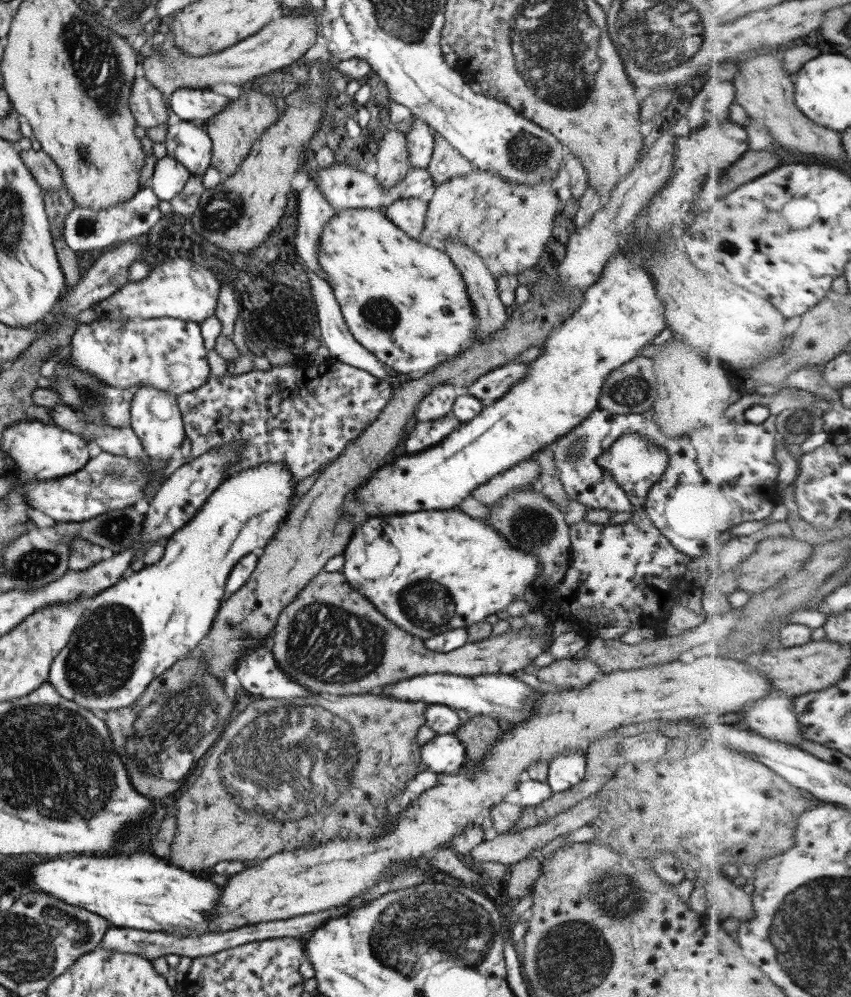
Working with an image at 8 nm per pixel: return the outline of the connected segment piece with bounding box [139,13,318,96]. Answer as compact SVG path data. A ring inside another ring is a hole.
M311 14L302 16L277 16L256 34L238 41L234 46L212 55L192 57L174 45L169 33L163 29L157 41L148 45L139 60L139 72L164 96L178 89L212 88L216 84L242 85L257 76L284 68L304 58L316 45L317 18Z

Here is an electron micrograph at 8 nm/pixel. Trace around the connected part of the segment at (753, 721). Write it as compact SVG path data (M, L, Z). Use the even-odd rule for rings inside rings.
M776 694L760 700L752 710L743 710L745 730L802 748L801 744L807 738L795 711L794 700L795 697L787 694Z

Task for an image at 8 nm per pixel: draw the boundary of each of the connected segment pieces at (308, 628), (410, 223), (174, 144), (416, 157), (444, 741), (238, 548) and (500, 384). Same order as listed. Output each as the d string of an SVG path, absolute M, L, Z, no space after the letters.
M323 570L319 572L315 577L303 588L301 593L298 594L298 597L286 606L286 608L280 613L274 631L274 637L271 639L270 645L272 646L272 654L275 656L277 665L280 670L284 670L291 680L297 682L300 686L316 692L319 695L328 695L330 697L337 697L341 695L359 695L362 693L370 693L379 690L380 688L387 686L387 684L394 684L400 680L406 678L412 678L413 676L422 676L423 674L456 674L460 676L480 676L485 674L498 674L502 673L505 675L512 675L517 670L521 670L524 667L531 664L539 654L546 652L550 648L550 644L547 644L547 640L550 631L552 631L552 626L545 626L541 636L537 636L533 628L525 628L525 630L508 630L505 633L502 633L498 636L490 636L488 639L481 640L480 642L466 643L464 646L455 648L454 650L448 652L438 652L430 650L426 645L425 641L422 638L418 638L413 634L394 626L388 618L384 618L382 613L364 597L364 595L358 593L354 590L354 587L350 586L350 583L346 580L346 577L342 572L327 572Z
M420 197L400 199L387 206L385 215L410 238L419 239L424 230L427 203Z
M172 120L167 130L165 145L167 155L181 162L193 176L202 176L211 166L211 146L213 144L203 126L194 126L192 121Z
M416 117L410 132L405 135L409 159L416 168L426 169L431 161L435 138L430 134L429 127Z
M454 734L438 735L421 745L421 760L438 774L454 774L467 760L466 747Z
M264 462L258 464L258 466L254 466L254 468L242 470L240 474L234 474L234 476L230 476L228 480L222 481L220 486L218 486L218 488L214 490L214 493L206 500L206 503L194 514L194 518L164 542L165 551L158 562L155 562L153 565L145 565L145 567L138 571L129 571L129 573L114 586L108 587L107 590L99 593L97 597L92 598L92 600L85 605L81 619L78 621L72 636L70 636L68 644L58 653L58 656L54 658L50 666L48 681L58 690L58 694L61 694L64 698L88 710L92 710L92 712L96 712L96 710L118 710L134 704L157 676L160 676L163 672L170 669L175 662L178 662L181 658L193 652L198 642L200 642L204 636L207 636L213 625L213 620L216 618L217 612L219 611L221 602L224 600L226 581L234 565L236 565L243 556L254 552L256 548L264 548L274 537L279 526L285 521L286 516L293 509L292 497L294 497L297 485L298 481L294 480L292 472L284 466L284 463L280 462Z
M510 362L499 366L489 373L475 378L464 393L474 395L480 400L495 401L527 373L527 370L531 367L527 364Z

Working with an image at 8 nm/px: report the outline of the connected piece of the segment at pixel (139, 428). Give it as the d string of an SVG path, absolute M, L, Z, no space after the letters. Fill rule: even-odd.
M148 385L134 387L134 398L131 402L131 424L134 432L142 441L145 454L155 461L169 462L174 450L182 444L185 428L181 410L177 406L177 395L168 391L161 391Z

